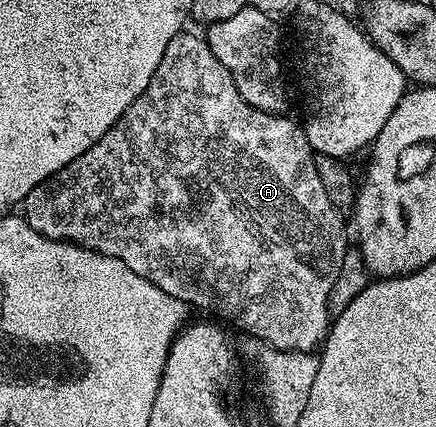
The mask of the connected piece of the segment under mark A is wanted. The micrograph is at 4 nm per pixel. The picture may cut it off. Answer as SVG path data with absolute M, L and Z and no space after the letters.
M191 30L180 32L166 46L166 54L162 54L162 62L158 62L158 70L154 70L154 78L150 78L150 86L134 98L132 105L74 162L70 162L58 174L54 174L46 182L34 186L23 202L22 215L38 234L51 240L66 240L69 244L80 244L95 252L106 254L110 258L118 258L134 270L142 278L154 282L160 290L166 290L183 304L205 308L213 312L221 321L229 320L236 328L245 328L252 336L257 336L261 345L276 348L279 352L315 353L324 343L330 327L330 297L334 290L334 282L340 276L340 267L344 261L346 245L344 245L344 224L340 213L326 198L326 189L318 179L316 156L310 142L306 138L303 127L299 123L287 120L287 115L274 112L263 112L250 106L238 94L238 86L234 86L234 78L214 58L214 50L210 50L207 39L203 35L195 36Z

